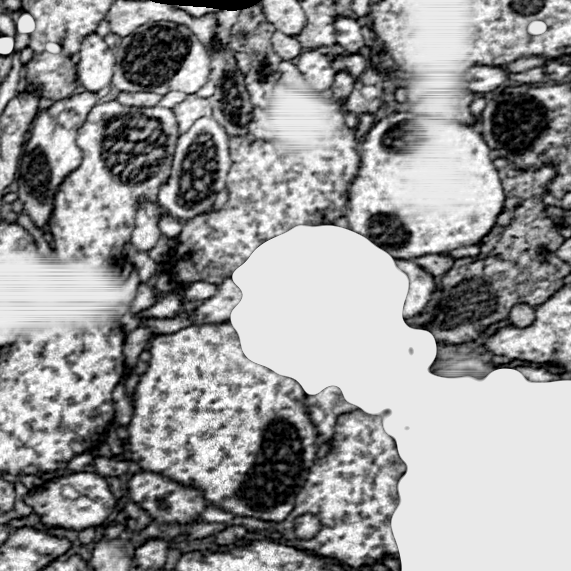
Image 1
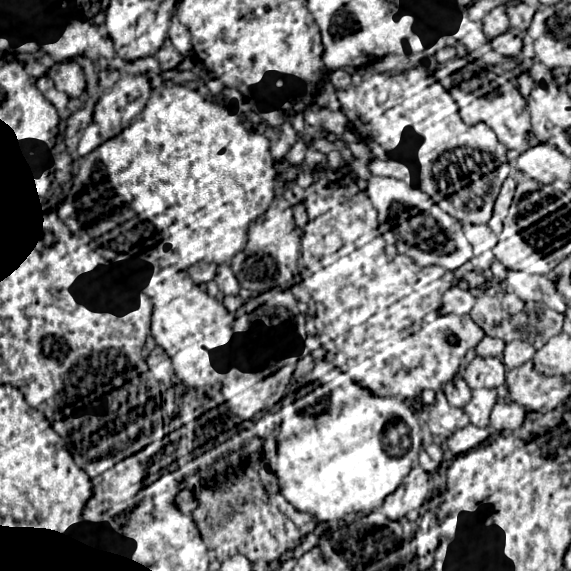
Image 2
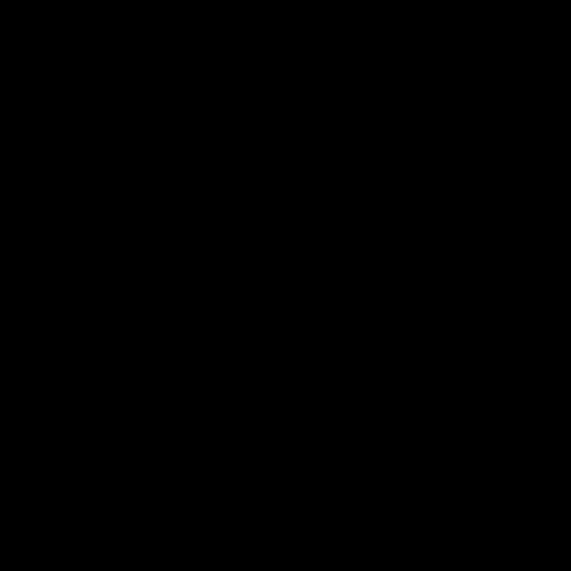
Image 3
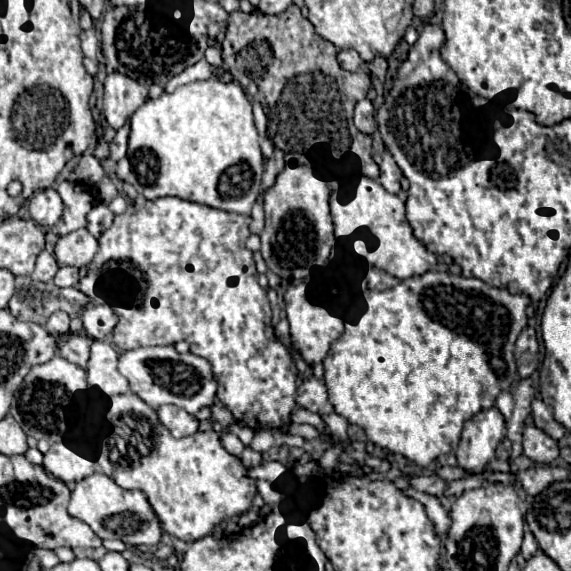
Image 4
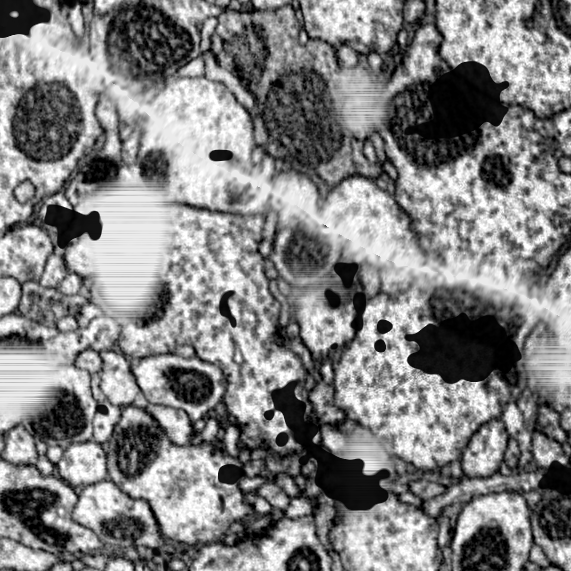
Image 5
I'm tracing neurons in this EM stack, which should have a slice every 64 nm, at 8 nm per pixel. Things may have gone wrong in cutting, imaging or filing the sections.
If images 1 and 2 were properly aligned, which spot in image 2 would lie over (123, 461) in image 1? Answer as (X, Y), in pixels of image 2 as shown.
(163, 80)

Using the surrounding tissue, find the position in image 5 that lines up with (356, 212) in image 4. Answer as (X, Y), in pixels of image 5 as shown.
(346, 210)

